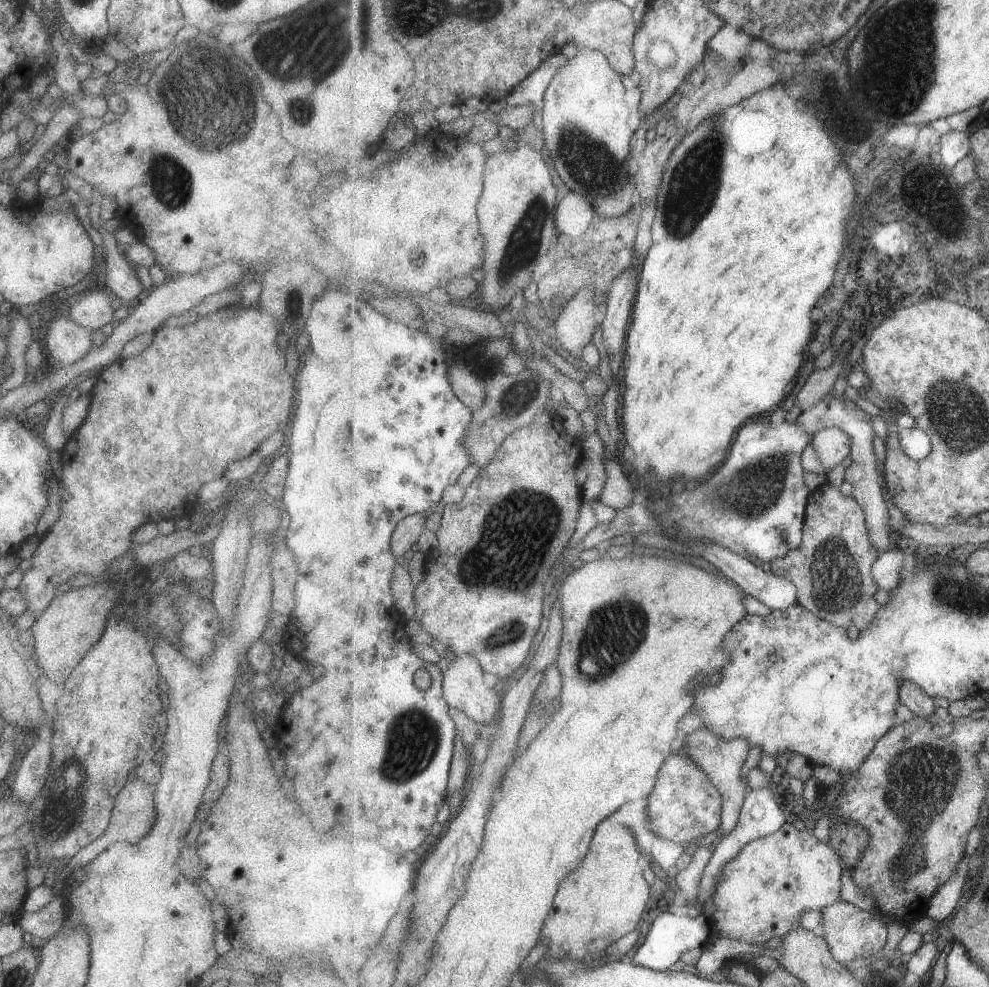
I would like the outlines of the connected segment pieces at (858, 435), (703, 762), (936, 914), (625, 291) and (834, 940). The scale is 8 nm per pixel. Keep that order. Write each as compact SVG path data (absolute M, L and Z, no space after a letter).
M831 390L825 398L821 398L813 408L801 412L799 418L799 426L805 426L805 430L809 430L811 434L820 432L828 427L841 428L847 432L852 438L852 466L847 470L845 480L848 481L853 489L853 496L857 502L864 508L866 519L868 520L869 531L872 532L873 544L877 546L879 553L889 551L894 547L897 540L889 526L889 510L887 510L887 502L883 498L883 488L886 488L885 475L879 472L877 468L877 456L873 450L873 440L875 434L873 433L873 426L871 426L869 419L873 416L869 415L864 410L850 407L847 405L845 396L841 394L836 396Z
M701 727L682 738L682 744L685 746L686 754L691 756L693 762L703 770L705 777L721 790L721 796L724 799L724 810L721 813L723 823L719 826L717 833L711 839L712 843L720 841L725 836L729 836L737 828L745 803L748 786L741 780L741 768L749 756L749 750L752 749L749 740L737 738L737 740L725 740L719 734L715 734L711 728Z
M968 859L961 860L961 865L953 878L949 878L949 882L945 882L944 886L941 886L940 890L937 890L935 896L933 896L932 902L929 902L926 916L929 919L943 922L945 919L949 919L955 912L957 912L962 904L961 890L965 886L965 878L967 876Z
M638 257L638 262L633 264L631 268L627 268L615 282L613 282L613 288L608 298L609 312L607 312L607 318L605 318L605 344L609 348L609 355L617 354L625 350L627 338L627 324L629 324L629 318L633 314L633 306L635 305L635 298L637 298L637 290L639 289L639 280L641 275L641 261L642 258Z
M838 899L834 904L821 908L822 923L819 931L826 938L829 950L835 960L841 963L861 958L869 959L873 954L881 952L889 942L889 925L875 918L871 911L863 912L857 906Z

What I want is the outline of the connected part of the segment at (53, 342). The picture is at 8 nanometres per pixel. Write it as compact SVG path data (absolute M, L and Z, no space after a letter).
M56 314L47 322L43 345L61 364L73 364L92 348L91 332L77 326L68 316Z

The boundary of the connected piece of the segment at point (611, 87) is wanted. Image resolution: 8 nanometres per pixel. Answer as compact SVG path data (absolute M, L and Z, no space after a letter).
M580 50L565 68L557 72L542 104L546 148L561 180L570 190L580 191L585 194L585 198L591 199L595 212L601 218L621 218L643 200L635 186L634 175L629 174L629 166L626 165L631 153L629 142L635 132L629 125L629 118L634 111L625 101L629 83L609 64L605 54L599 50Z

